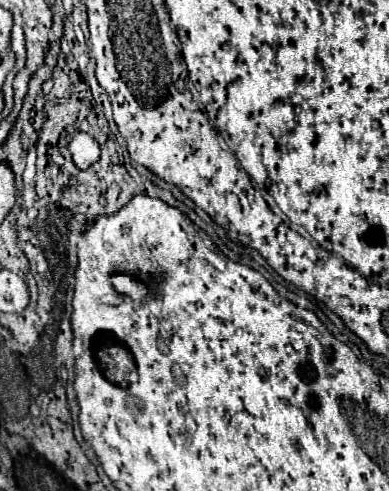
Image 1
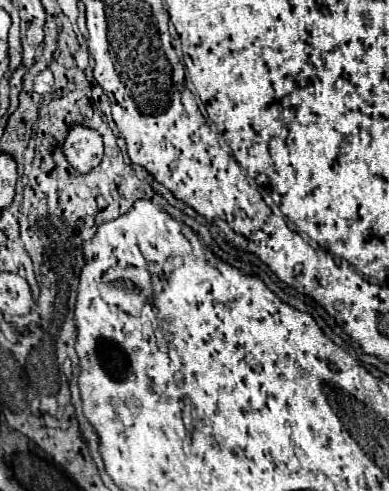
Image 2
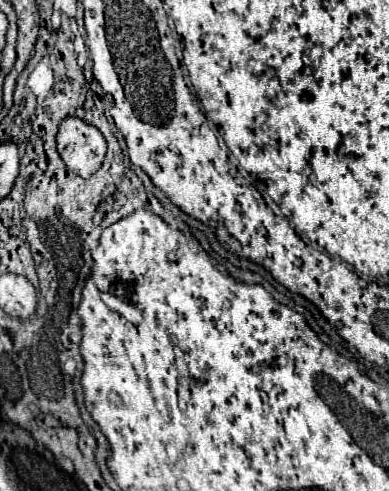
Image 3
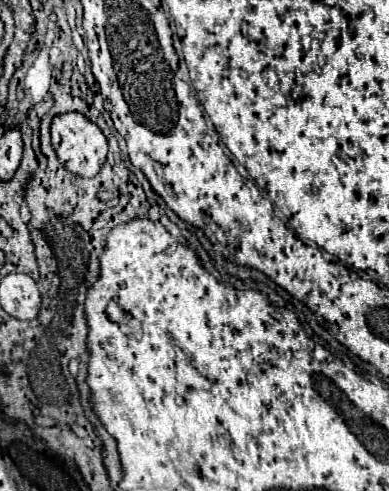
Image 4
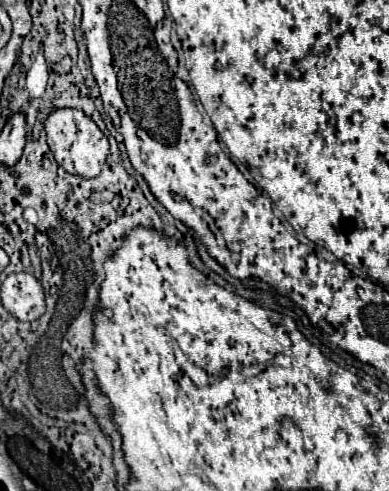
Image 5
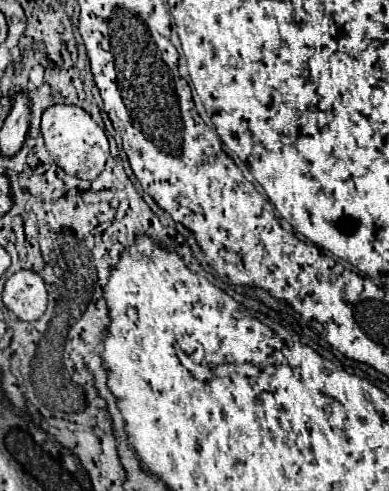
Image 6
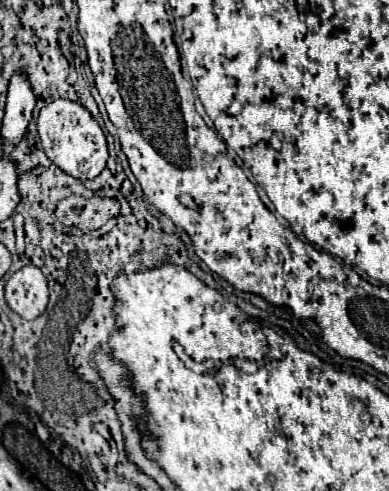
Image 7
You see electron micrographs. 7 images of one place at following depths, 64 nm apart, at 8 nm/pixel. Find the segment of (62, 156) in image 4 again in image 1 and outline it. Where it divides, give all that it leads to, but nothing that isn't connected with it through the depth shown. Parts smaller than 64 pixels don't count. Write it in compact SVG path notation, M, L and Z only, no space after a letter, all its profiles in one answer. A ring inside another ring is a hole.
M84 132L76 134L70 142L70 152L72 152L72 158L74 158L74 164L80 168L80 170L86 170L92 162L98 160L100 156L100 148L96 144L96 140Z

